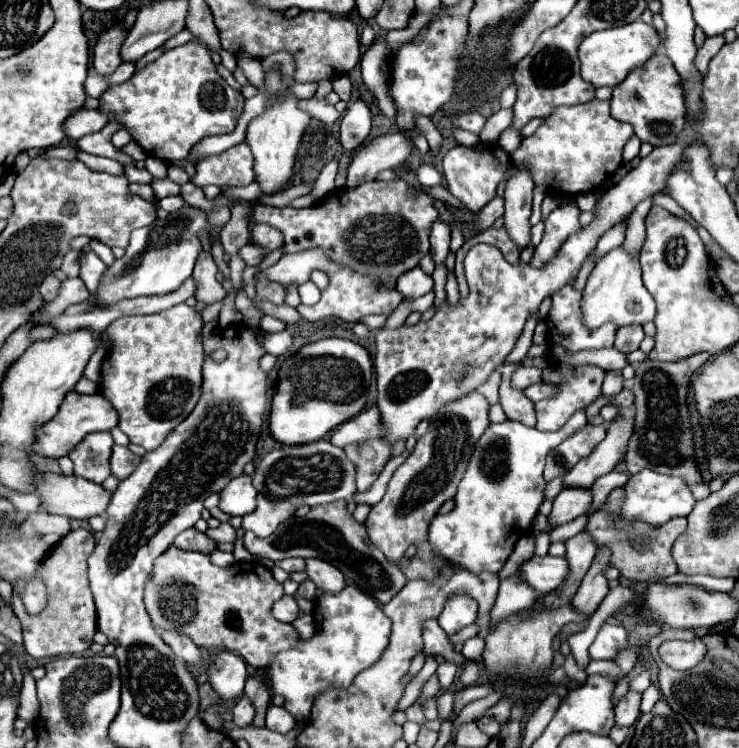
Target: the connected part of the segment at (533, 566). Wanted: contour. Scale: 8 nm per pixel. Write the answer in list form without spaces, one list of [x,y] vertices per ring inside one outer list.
[[[531,557],[519,565],[519,577],[523,583],[531,585],[539,593],[549,593],[561,585],[567,575],[567,561],[565,557]]]

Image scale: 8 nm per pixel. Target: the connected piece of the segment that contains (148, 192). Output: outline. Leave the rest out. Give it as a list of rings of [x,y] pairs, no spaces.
[[[131,183],[129,190],[133,195],[139,195],[150,203],[155,203],[155,196],[150,184]]]

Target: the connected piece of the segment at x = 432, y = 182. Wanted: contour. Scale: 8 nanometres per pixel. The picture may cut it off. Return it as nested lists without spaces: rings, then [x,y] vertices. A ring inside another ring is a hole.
[[[423,163],[419,169],[417,169],[417,179],[421,185],[425,187],[435,187],[435,185],[443,185],[443,175],[429,163]]]

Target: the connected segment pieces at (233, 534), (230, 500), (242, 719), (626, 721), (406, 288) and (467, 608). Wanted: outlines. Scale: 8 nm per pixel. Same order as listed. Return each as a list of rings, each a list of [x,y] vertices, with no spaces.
[[[221,523],[217,529],[207,529],[207,535],[215,541],[227,541],[227,543],[233,543],[237,539],[237,531],[231,523]]]
[[[239,475],[227,483],[227,487],[219,493],[219,509],[229,515],[245,515],[255,509],[257,489],[253,487],[253,477]]]
[[[241,695],[233,707],[233,723],[239,727],[245,727],[247,723],[253,721],[255,715],[255,707],[251,707],[251,701],[247,699],[247,695]]]
[[[629,691],[615,707],[615,727],[631,727],[639,717],[641,693]]]
[[[415,267],[407,273],[403,273],[397,281],[397,291],[403,299],[413,299],[429,293],[433,289],[433,279],[421,271],[421,267]]]
[[[451,595],[439,615],[439,625],[447,635],[455,635],[459,629],[477,619],[477,609],[479,605],[475,599],[467,595]]]

